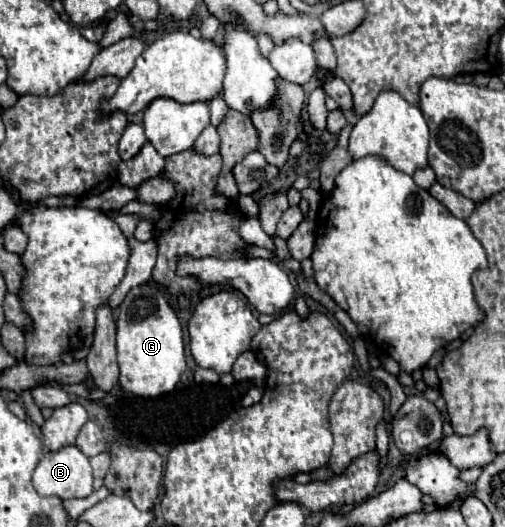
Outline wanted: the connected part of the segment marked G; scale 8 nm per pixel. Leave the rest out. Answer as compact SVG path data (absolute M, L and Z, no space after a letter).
M154 283L130 289L120 305L116 327L120 387L136 397L158 397L170 393L186 369L186 359L180 321L160 289Z

